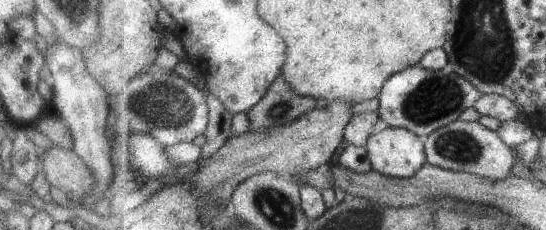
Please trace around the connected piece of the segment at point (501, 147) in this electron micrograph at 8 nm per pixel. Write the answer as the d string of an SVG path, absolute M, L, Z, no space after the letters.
M456 120L438 128L425 138L427 163L445 170L479 175L491 180L503 180L511 176L511 168L517 160L511 146L497 131L489 130L478 121Z

